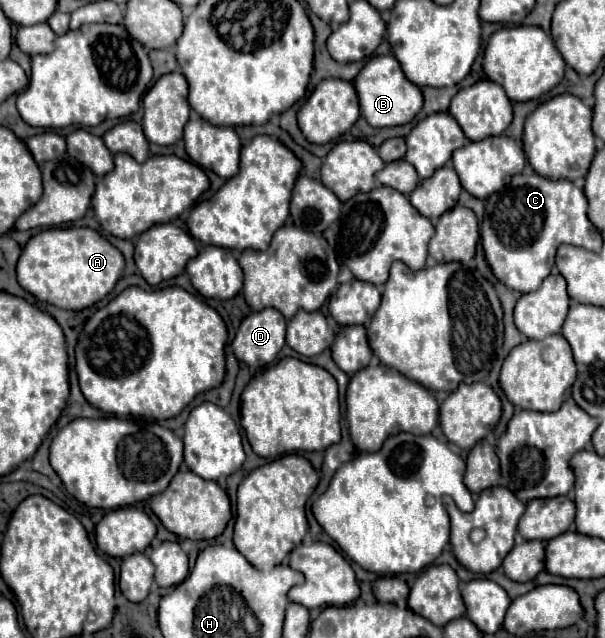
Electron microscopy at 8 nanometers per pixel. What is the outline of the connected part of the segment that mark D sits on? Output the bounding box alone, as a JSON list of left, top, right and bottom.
[232,309,286,367]

